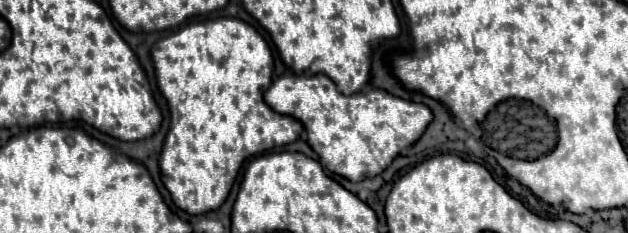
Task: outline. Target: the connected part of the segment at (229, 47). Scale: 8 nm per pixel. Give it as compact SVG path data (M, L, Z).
M236 18L188 24L158 40L152 46L150 56L156 70L158 90L166 98L172 116L158 160L160 178L170 192L172 202L180 210L186 210L188 214L206 214L220 208L246 158L290 144L300 136L302 124L298 120L276 114L262 100L262 94L268 90L272 80L274 58L266 40L250 24Z

